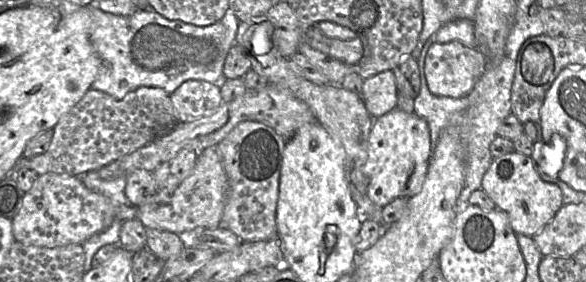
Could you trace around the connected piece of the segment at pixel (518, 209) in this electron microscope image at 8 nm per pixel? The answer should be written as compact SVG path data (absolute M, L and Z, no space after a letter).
M517 151L492 160L483 176L481 189L492 199L496 208L508 214L510 225L516 234L535 236L563 206L561 189L555 183L541 178L531 156Z

